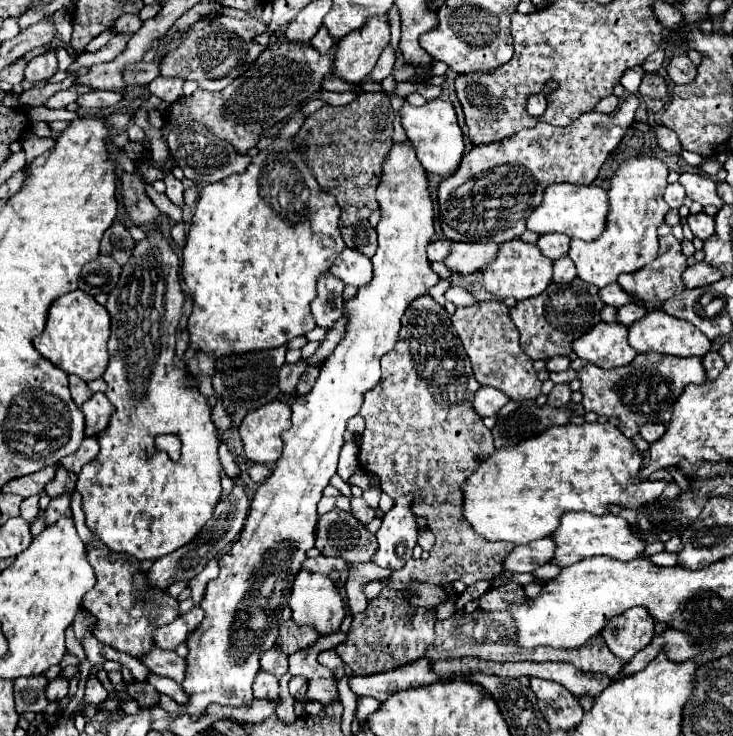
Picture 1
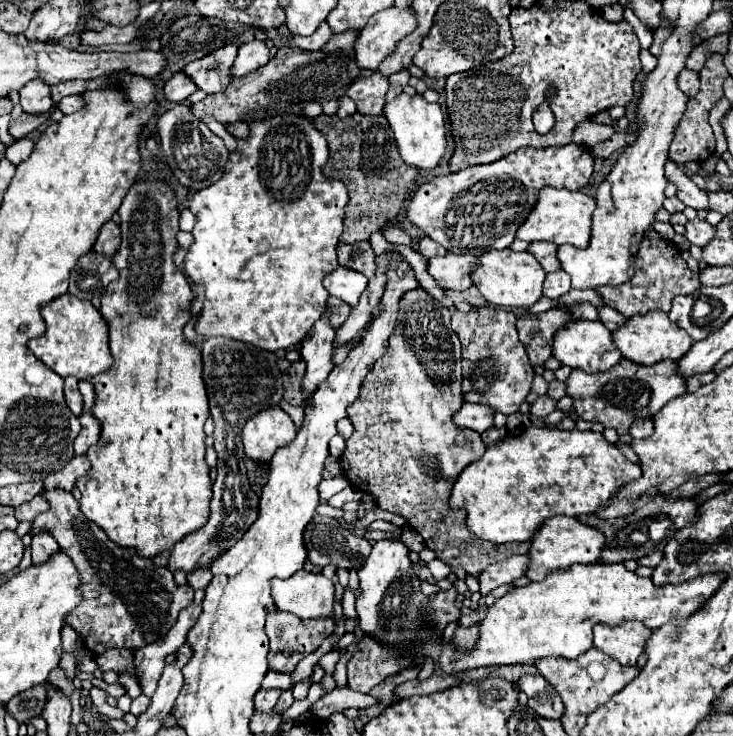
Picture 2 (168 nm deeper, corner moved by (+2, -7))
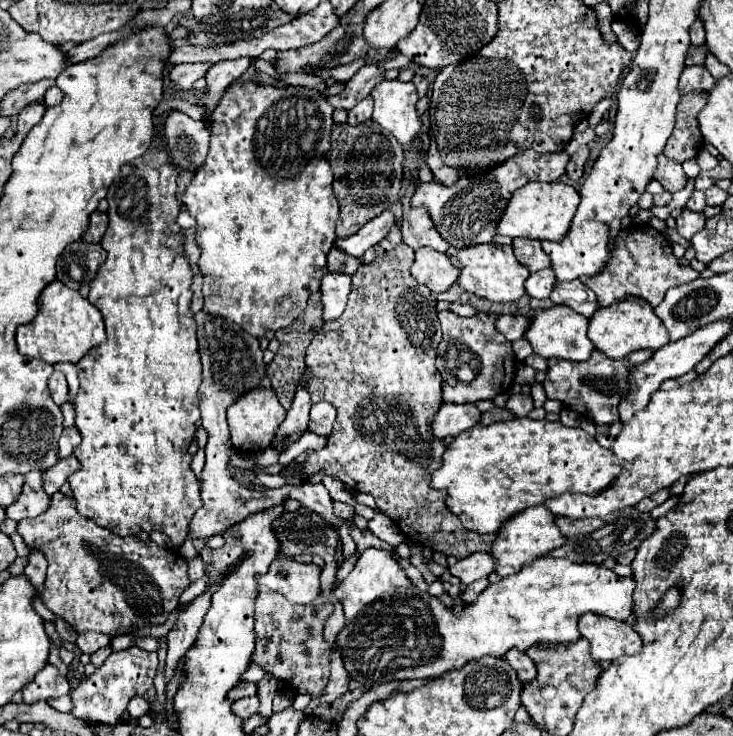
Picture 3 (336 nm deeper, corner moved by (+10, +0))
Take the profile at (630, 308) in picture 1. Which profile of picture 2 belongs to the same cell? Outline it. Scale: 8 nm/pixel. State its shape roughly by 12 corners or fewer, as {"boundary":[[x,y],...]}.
{"boundary":[[609,305],[599,307],[599,319],[609,331],[625,325],[627,317]]}

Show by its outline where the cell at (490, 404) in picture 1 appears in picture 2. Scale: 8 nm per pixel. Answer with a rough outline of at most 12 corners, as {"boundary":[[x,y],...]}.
{"boundary":[[465,403],[453,421],[483,433],[493,427],[495,409]]}

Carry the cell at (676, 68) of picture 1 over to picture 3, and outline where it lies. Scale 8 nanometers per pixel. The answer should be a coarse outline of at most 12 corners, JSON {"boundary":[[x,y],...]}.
{"boundary":[[705,66],[685,68],[679,92],[709,92],[715,80]]}

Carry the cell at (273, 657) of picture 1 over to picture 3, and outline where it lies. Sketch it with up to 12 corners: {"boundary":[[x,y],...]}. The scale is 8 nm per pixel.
{"boundary":[[241,698],[233,702],[233,714],[241,720],[257,714],[259,698]]}

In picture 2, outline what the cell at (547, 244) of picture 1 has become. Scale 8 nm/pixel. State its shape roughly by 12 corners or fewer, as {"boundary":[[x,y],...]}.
{"boundary":[[531,243],[527,251],[547,273],[561,269],[557,245]]}

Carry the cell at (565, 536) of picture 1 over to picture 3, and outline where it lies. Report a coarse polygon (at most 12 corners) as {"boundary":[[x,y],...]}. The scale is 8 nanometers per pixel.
{"boundary":[[541,504],[499,530],[495,572],[517,574],[525,562],[565,544]]}

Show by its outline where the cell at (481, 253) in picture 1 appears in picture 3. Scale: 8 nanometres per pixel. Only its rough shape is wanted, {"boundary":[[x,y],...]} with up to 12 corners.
{"boundary":[[417,250],[409,272],[431,292],[447,292],[459,278],[449,256]]}

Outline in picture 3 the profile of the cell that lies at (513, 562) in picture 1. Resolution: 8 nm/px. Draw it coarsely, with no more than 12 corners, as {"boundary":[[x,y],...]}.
{"boundary":[[475,552],[449,566],[463,584],[473,584],[493,572],[495,560]]}

